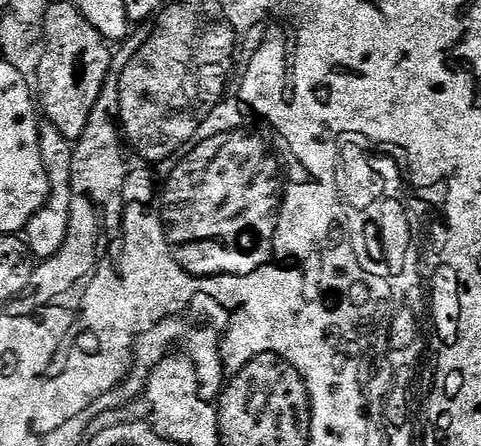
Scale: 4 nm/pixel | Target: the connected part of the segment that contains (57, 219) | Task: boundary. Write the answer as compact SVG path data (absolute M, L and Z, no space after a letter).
M45 122L40 129L40 152L42 153L42 165L46 169L48 178L48 199L30 217L30 221L24 226L22 238L24 244L28 247L28 252L32 254L33 260L43 261L54 257L58 249L66 241L66 233L70 225L70 197L72 196L72 153L73 144L54 125Z

